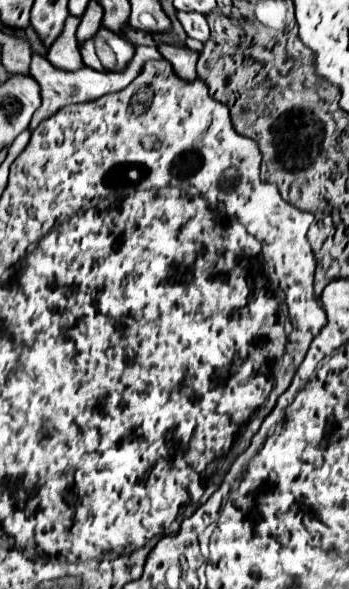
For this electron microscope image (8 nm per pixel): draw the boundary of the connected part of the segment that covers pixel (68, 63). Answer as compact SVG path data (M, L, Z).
M69 16L65 20L65 28L61 32L61 36L57 36L57 40L51 44L51 48L47 50L47 60L63 70L79 70L83 66L81 62L81 54L79 54L79 42L75 38L75 32L79 28L81 18Z

